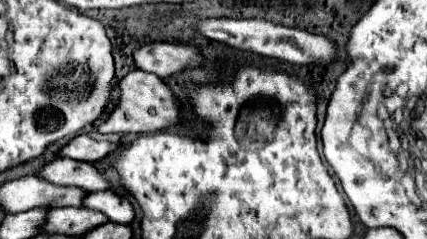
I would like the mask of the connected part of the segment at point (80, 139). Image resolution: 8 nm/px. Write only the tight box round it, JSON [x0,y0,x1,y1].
[58,131,124,163]

